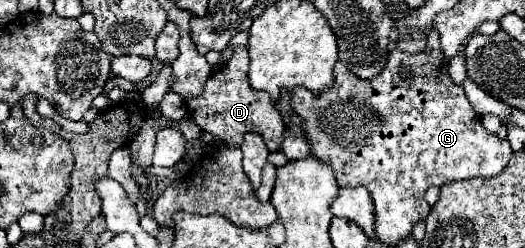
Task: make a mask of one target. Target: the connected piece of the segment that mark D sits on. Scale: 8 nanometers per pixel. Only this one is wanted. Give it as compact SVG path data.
M246 45L234 47L232 59L216 73L208 77L200 95L184 99L188 107L188 115L196 121L196 125L210 133L214 139L220 139L228 145L238 147L244 139L244 133L258 133L268 151L280 151L284 137L284 119L278 109L272 105L272 99L264 91L256 91L248 83L248 49Z

